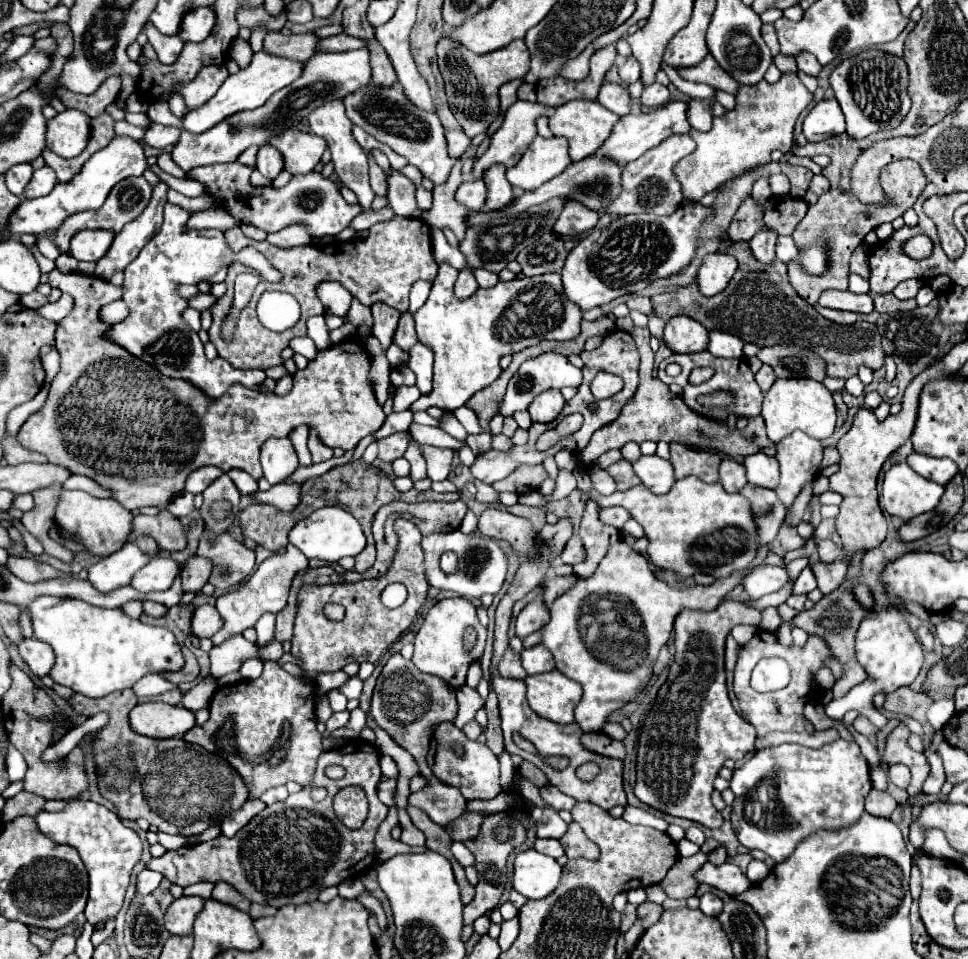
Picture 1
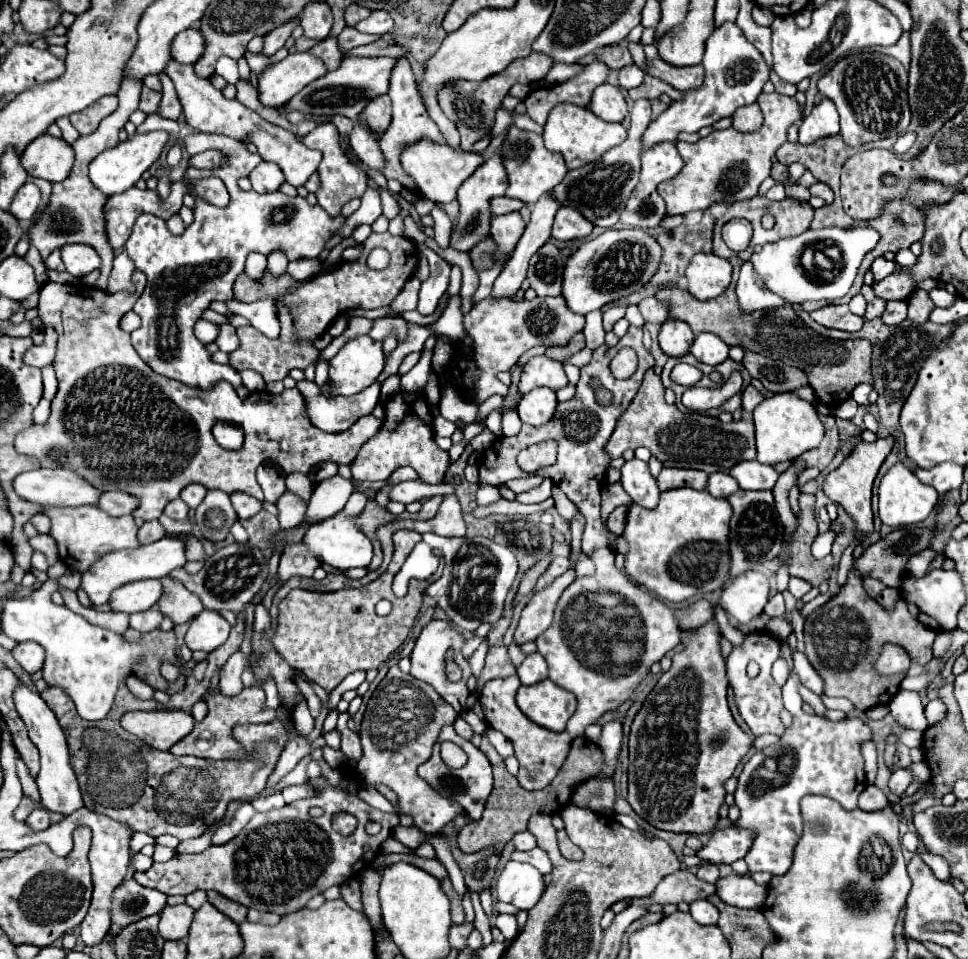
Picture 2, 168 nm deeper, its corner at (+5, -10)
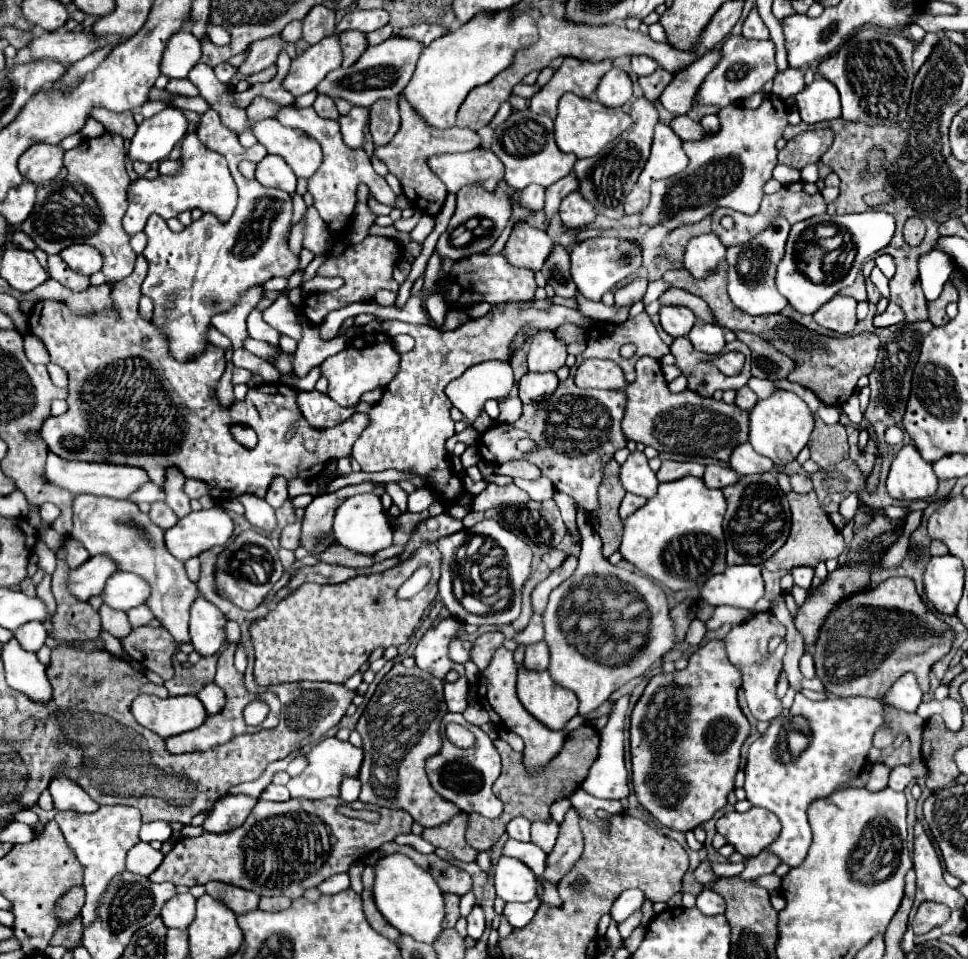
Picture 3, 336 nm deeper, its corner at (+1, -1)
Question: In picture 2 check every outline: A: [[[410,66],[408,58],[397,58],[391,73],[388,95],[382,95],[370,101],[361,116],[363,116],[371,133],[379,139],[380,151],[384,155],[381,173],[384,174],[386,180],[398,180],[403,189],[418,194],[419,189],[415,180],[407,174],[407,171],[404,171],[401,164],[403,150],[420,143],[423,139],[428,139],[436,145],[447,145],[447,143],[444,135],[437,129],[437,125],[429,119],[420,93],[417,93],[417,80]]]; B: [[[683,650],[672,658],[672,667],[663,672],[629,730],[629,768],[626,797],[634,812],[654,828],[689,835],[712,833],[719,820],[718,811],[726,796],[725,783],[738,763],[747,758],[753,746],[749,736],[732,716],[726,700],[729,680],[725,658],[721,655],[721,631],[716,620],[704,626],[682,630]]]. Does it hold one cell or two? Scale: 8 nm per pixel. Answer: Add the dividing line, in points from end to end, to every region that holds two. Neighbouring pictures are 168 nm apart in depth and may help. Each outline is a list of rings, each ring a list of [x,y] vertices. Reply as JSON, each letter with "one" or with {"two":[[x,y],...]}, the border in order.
{"A":{"two":[[387,95],[391,105],[391,120],[388,127],[378,138]]},"B":"one"}

